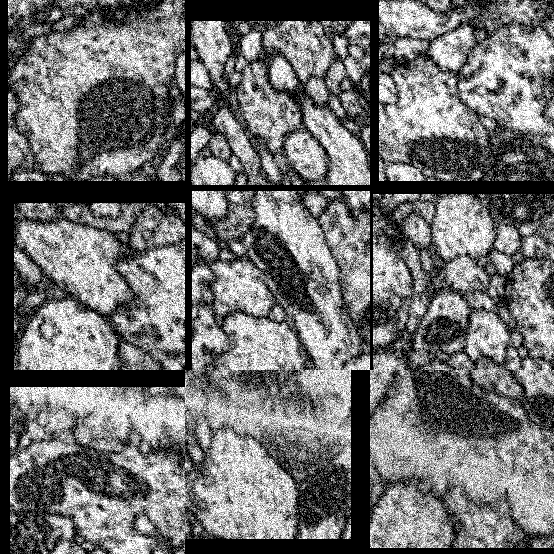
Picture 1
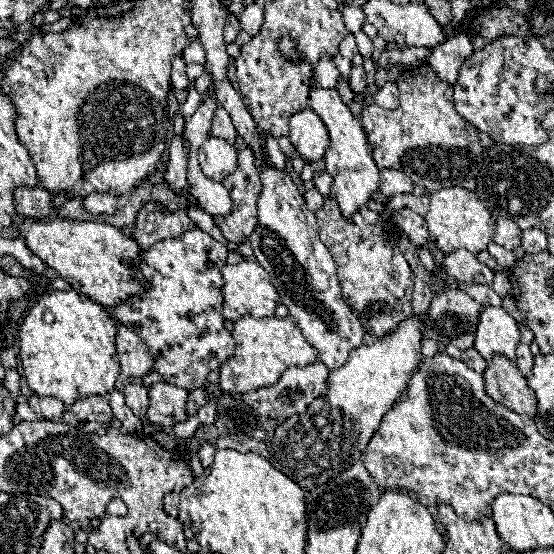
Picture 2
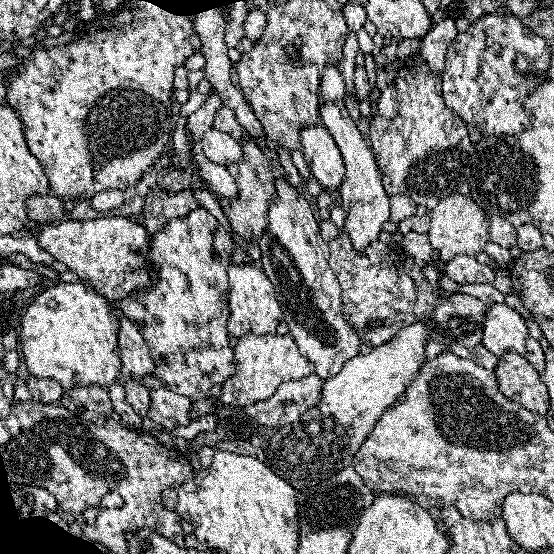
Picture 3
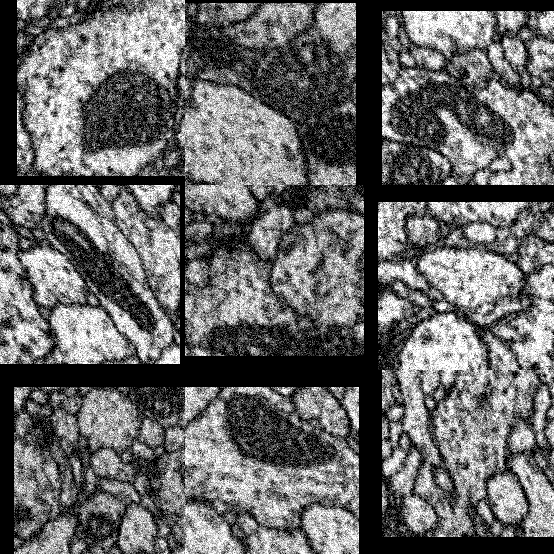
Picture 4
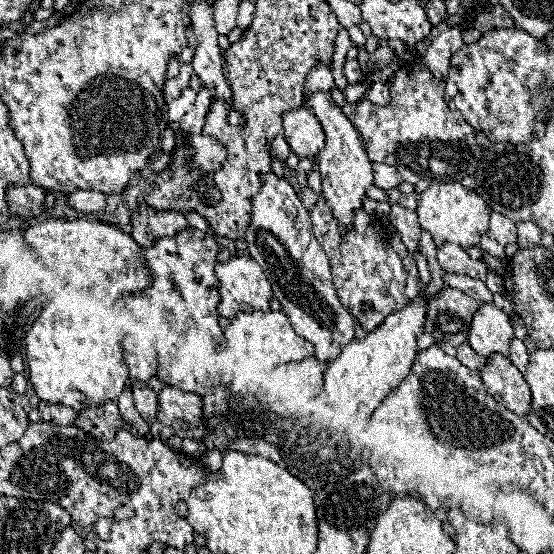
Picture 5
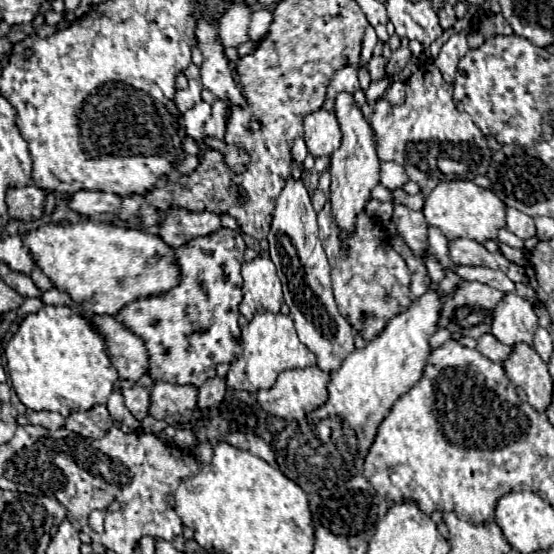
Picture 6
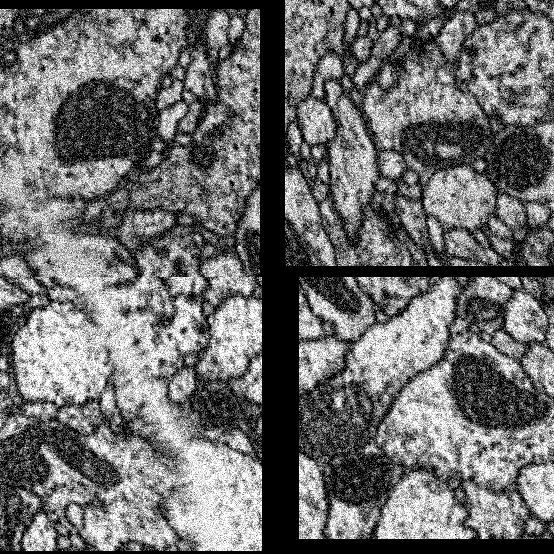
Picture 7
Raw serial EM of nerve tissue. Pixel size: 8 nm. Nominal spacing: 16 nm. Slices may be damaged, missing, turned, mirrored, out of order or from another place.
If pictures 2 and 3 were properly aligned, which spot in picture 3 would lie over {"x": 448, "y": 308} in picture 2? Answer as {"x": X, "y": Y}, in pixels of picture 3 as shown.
{"x": 452, "y": 311}

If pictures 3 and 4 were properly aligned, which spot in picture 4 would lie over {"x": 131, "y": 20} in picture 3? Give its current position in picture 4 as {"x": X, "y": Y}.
{"x": 139, "y": 0}

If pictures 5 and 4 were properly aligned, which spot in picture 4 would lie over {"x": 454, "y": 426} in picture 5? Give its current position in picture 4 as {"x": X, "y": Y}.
{"x": 265, "y": 445}

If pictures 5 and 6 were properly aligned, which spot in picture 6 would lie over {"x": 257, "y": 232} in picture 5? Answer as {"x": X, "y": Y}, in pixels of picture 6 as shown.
{"x": 276, "y": 233}

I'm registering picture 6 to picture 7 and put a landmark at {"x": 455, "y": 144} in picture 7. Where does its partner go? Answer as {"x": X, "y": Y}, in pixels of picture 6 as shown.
{"x": 457, "y": 160}

